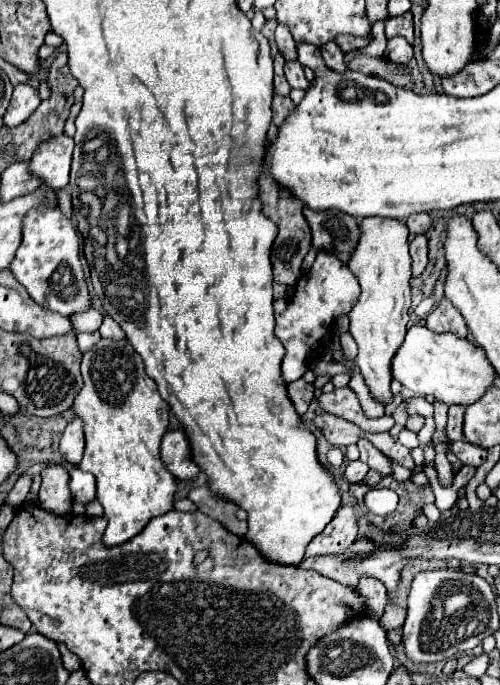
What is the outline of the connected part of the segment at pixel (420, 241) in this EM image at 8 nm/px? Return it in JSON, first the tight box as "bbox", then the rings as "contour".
{"bbox":[410,234,428,276],"contour":[[[424,234],[416,236],[410,242],[410,258],[412,258],[412,276],[420,276],[428,264],[428,238]]]}

